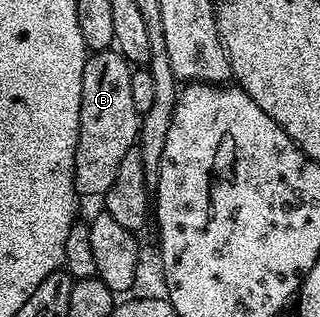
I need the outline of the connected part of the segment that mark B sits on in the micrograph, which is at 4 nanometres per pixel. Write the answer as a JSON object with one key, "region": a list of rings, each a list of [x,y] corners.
{"region":[[[114,49],[88,54],[81,81],[81,121],[75,150],[75,189],[80,196],[106,195],[125,153],[136,146],[141,116],[133,109],[129,86],[132,70],[132,64]]]}

